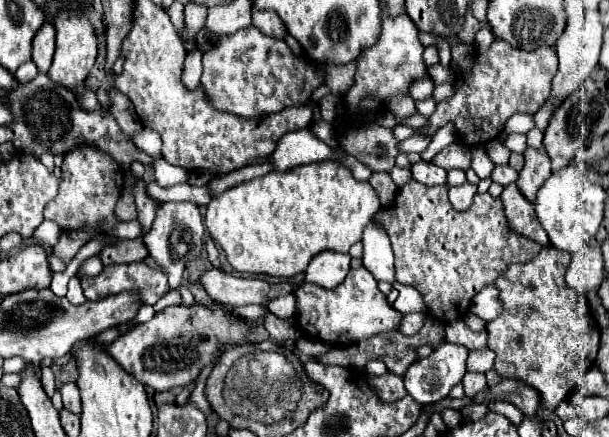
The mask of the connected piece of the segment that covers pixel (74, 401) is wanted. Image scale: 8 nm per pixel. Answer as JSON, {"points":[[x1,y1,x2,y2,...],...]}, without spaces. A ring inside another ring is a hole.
{"points":[[66,383,60,389,62,393,62,401,64,401,64,409,68,409,74,415,80,415,80,391,76,387,76,383]]}

